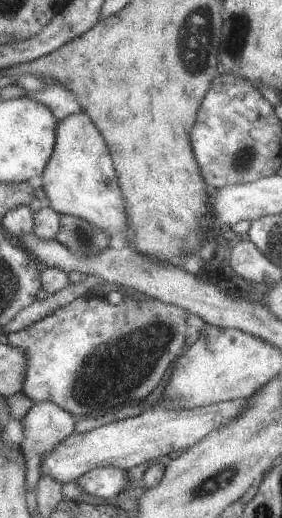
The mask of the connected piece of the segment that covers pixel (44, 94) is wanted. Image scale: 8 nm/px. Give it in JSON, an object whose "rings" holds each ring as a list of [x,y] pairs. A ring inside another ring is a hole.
{"rings":[[[62,85],[45,87],[39,90],[27,90],[22,97],[46,105],[52,111],[52,115],[54,115],[58,122],[68,117],[68,115],[72,115],[72,113],[83,111],[80,103],[78,103],[76,94],[66,89],[66,87],[62,87]]]}

